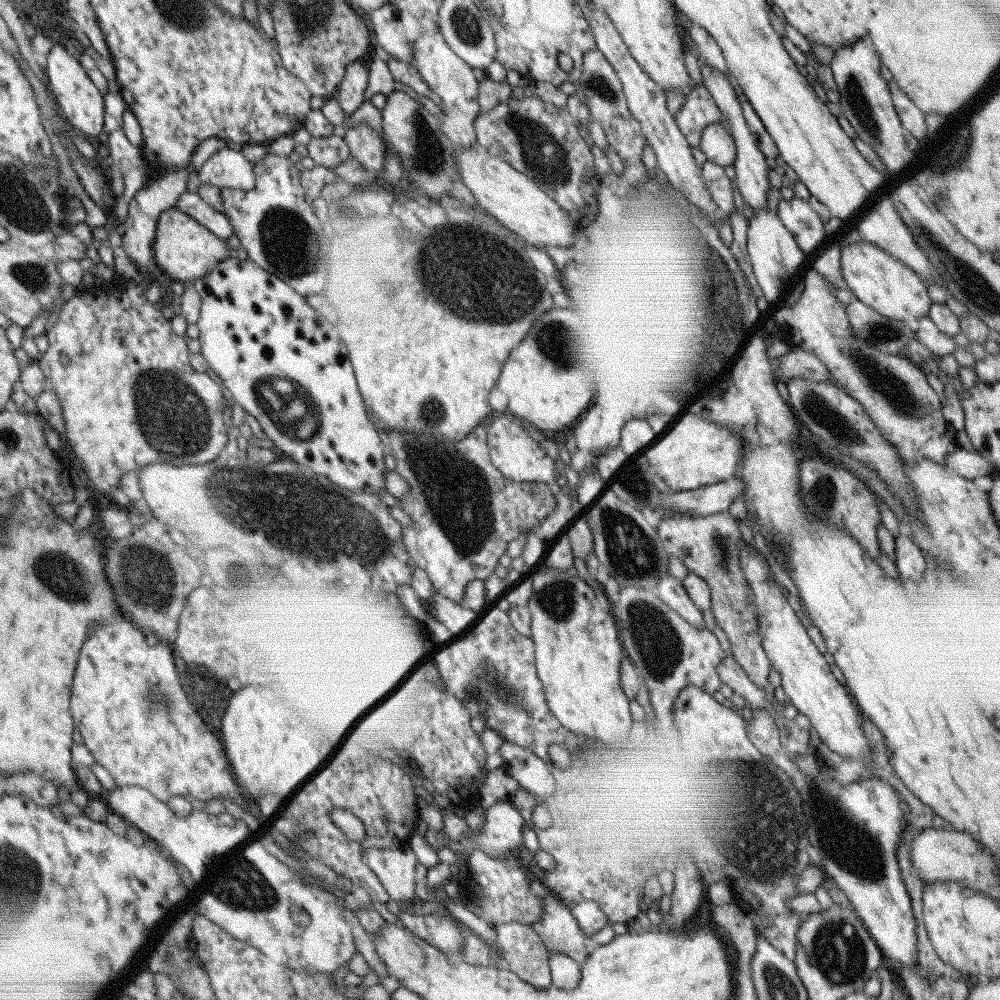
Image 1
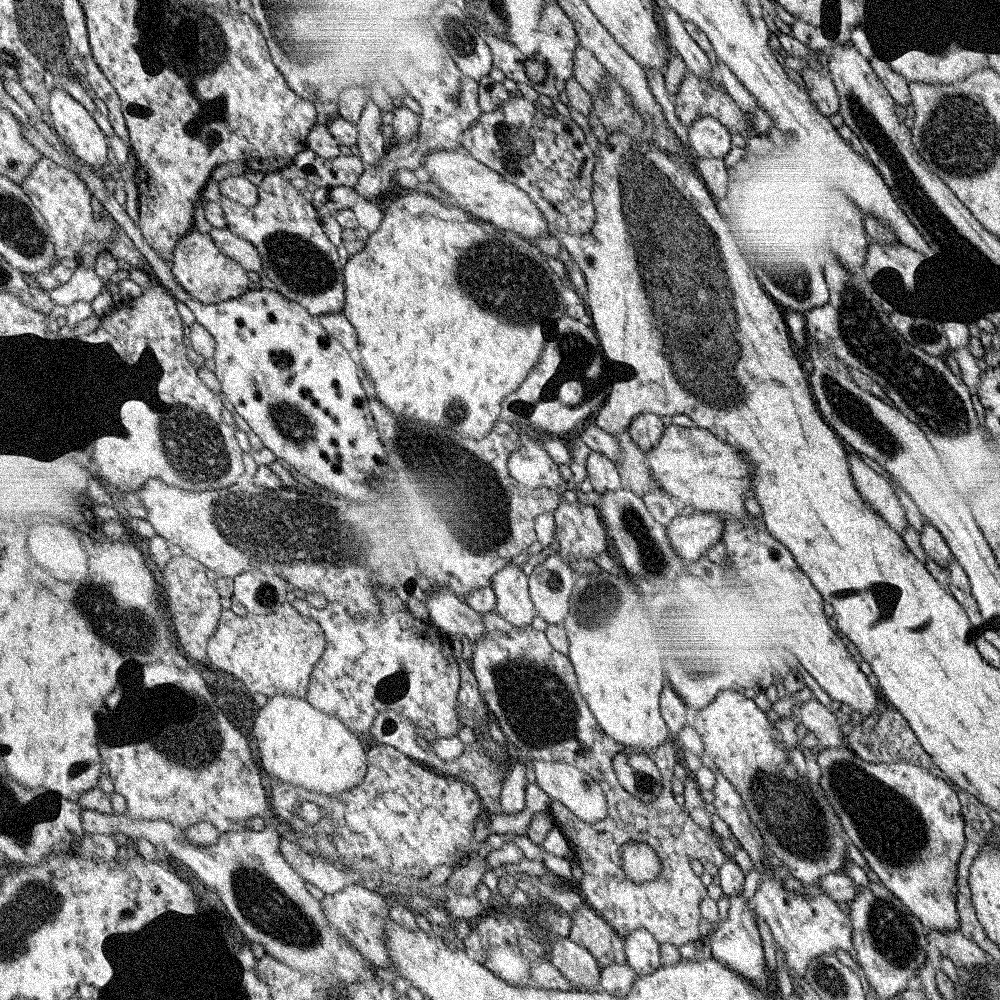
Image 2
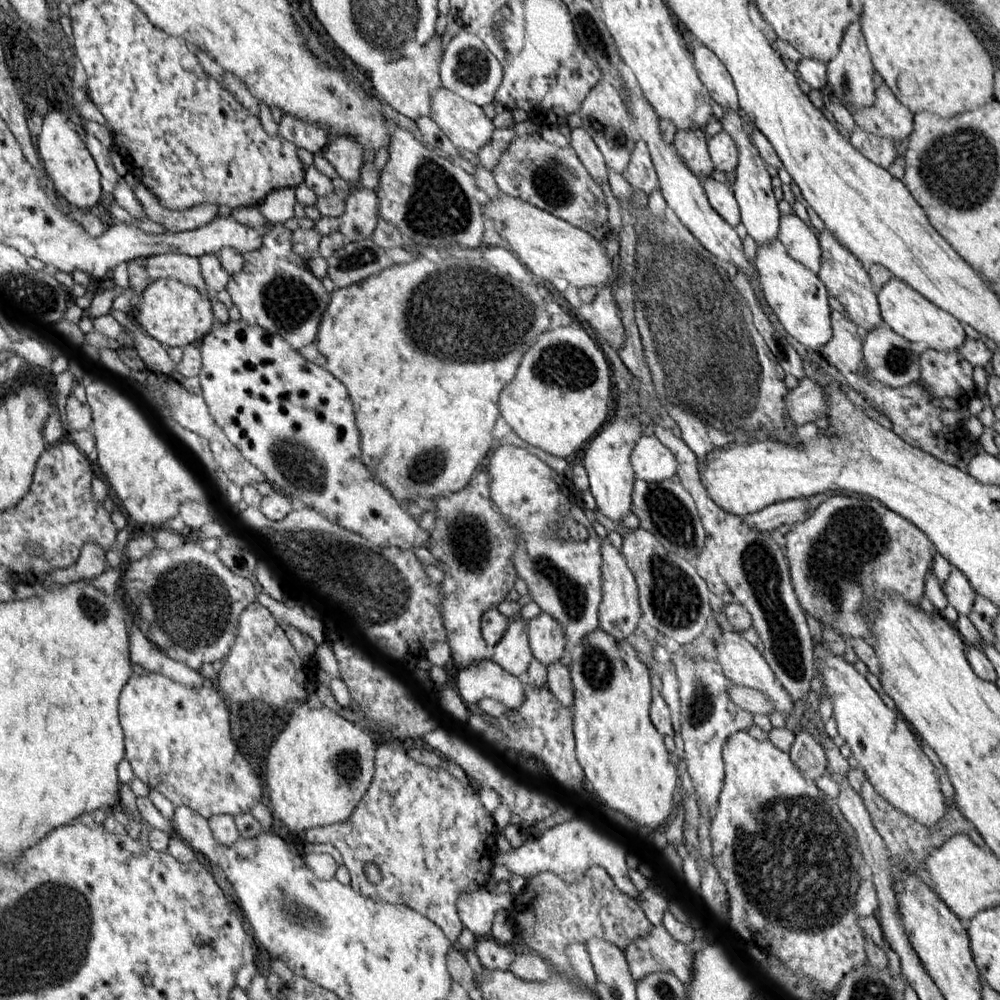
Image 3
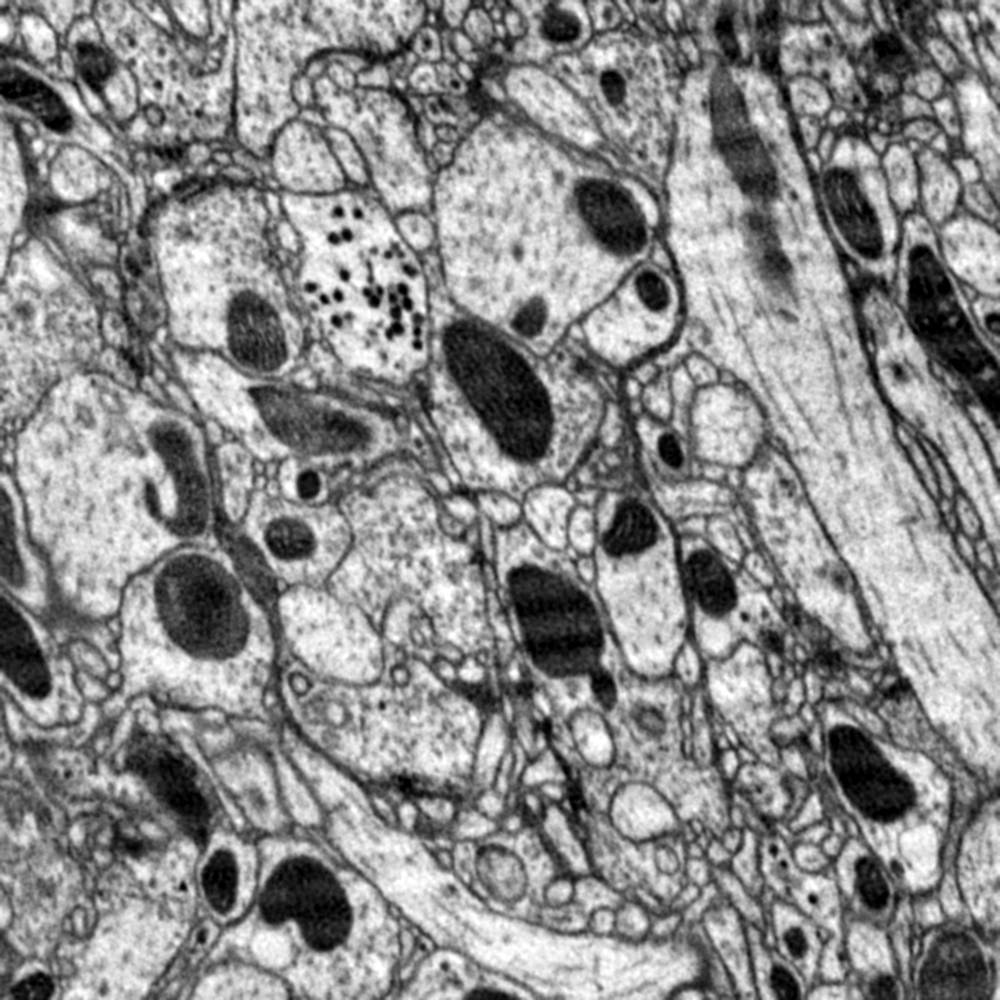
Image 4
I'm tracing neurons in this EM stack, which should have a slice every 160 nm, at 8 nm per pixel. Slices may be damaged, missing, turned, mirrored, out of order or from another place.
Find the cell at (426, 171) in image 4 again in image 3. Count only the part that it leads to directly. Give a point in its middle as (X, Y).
(274, 290)

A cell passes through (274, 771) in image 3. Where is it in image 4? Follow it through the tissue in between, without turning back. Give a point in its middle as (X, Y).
(337, 641)

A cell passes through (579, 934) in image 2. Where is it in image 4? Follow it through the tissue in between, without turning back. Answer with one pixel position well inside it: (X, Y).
(566, 844)

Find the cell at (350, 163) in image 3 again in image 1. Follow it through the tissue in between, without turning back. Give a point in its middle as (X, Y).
(351, 95)

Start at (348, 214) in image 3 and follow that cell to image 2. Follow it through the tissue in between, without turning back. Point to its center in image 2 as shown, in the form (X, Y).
(370, 125)

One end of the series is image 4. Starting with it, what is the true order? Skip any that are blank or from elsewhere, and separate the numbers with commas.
4, 2, 1, 3

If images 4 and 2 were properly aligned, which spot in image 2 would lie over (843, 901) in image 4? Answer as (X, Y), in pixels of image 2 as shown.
(859, 924)

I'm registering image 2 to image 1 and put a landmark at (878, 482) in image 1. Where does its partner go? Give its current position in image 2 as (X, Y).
(911, 488)

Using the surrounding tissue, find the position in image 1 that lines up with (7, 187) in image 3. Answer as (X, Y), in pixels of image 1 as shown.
(14, 113)

